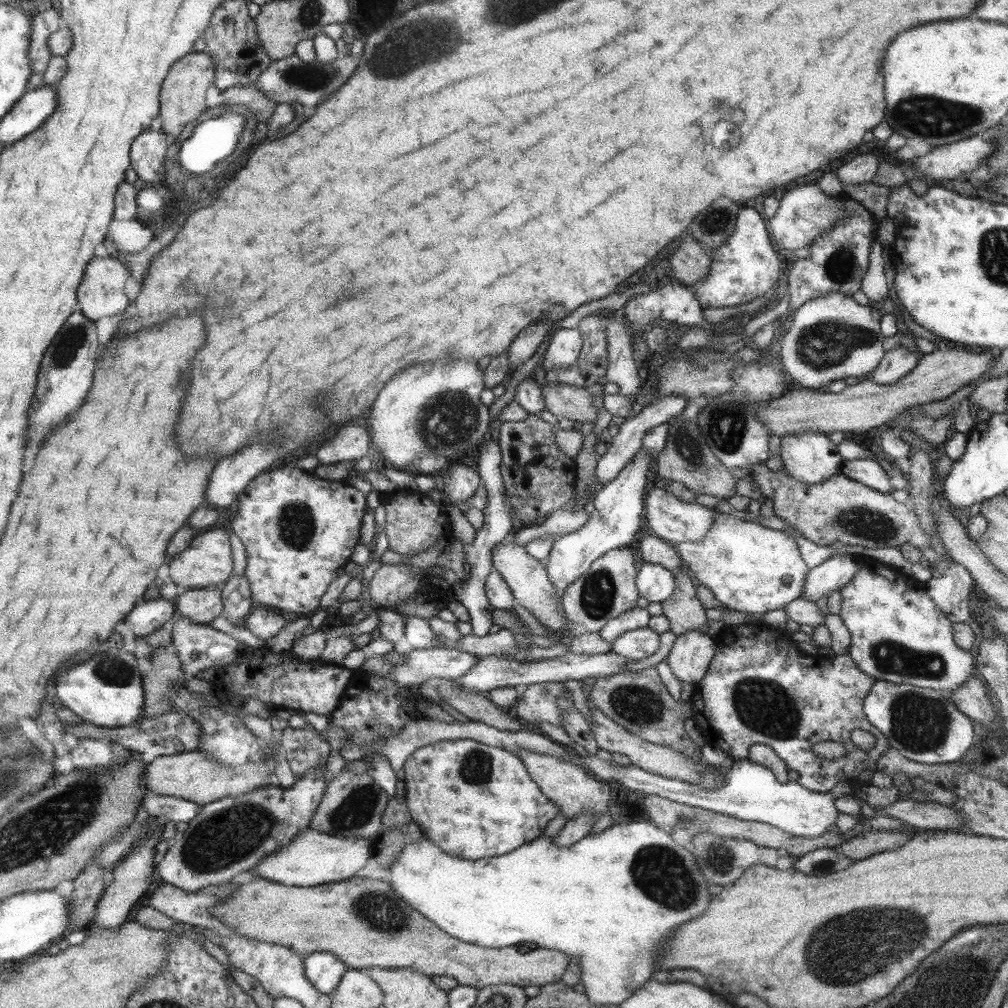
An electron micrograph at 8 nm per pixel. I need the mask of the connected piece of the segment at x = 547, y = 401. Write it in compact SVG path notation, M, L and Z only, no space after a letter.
M540 381L546 415L551 419L567 419L582 423L594 423L597 410L593 408L590 395L584 389L565 383Z

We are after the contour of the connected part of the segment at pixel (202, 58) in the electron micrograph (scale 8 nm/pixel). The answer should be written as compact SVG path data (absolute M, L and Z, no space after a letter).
M191 52L186 57L175 61L167 73L161 88L161 108L158 115L161 118L160 130L167 136L176 138L183 126L195 122L205 111L205 90L214 84L215 62L203 52Z

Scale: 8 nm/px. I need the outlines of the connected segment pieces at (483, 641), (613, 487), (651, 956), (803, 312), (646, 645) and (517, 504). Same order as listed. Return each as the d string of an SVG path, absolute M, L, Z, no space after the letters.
M499 629L496 633L487 633L482 637L473 634L460 636L454 648L467 654L475 655L478 658L499 655L499 653L513 656L519 646L507 629Z
M640 447L634 458L618 473L618 476L597 488L589 497L595 509L590 512L589 519L575 532L559 536L553 542L545 562L547 579L555 589L555 597L561 598L564 588L577 577L585 574L594 560L605 552L626 547L640 528L644 514L643 501L645 498L647 480L647 463L651 454L647 448Z
M650 821L630 822L629 824L614 824L604 829L601 833L585 835L577 842L567 847L557 847L551 837L539 836L526 845L519 846L507 854L496 857L485 857L482 859L464 859L451 855L439 849L439 846L432 843L429 839L423 838L417 843L407 843L401 853L391 861L388 871L388 886L403 898L409 906L415 906L419 914L423 914L425 919L431 920L439 930L458 939L460 942L470 943L484 948L501 949L519 945L520 943L534 943L537 947L547 950L557 950L567 955L568 961L577 962L580 969L580 981L584 986L584 993L591 1003L598 1006L615 1004L620 1005L627 1000L641 985L647 982L649 976L657 976L657 950L662 950L661 940L665 940L681 922L687 922L695 916L699 916L709 902L707 886L709 882L703 879L703 875L695 864L693 854L686 846L682 847L671 839L671 834L660 830Z
M839 291L827 292L819 297L805 301L795 309L780 342L778 363L783 366L785 374L791 376L798 388L813 391L825 391L827 384L833 380L843 380L849 376L861 376L865 372L873 372L877 368L883 350L883 337L879 334L879 319L882 314L877 312L877 306L867 308L867 305L855 304L849 296L843 296Z
M648 626L621 633L612 643L610 652L629 661L651 658L659 646L659 634Z
M528 413L527 418L521 422L503 422L497 428L501 456L499 475L511 509L521 526L535 524L538 518L543 519L572 500L569 496L573 494L576 465L571 458L565 456L556 440L551 440L553 430L543 422Z

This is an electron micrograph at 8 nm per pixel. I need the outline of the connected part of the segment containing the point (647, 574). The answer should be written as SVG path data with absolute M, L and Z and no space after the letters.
M642 563L636 572L635 587L639 597L648 602L662 603L675 588L673 573L660 564Z

